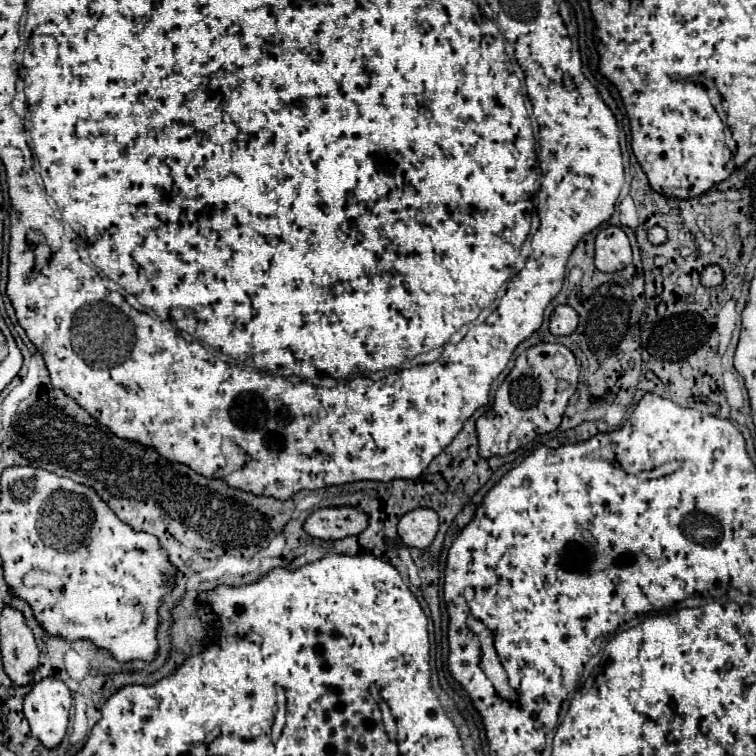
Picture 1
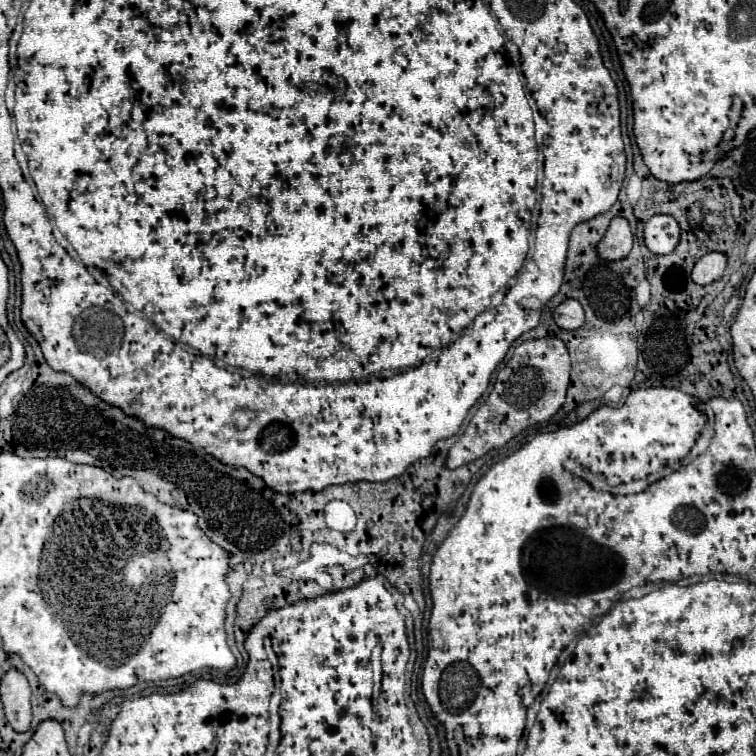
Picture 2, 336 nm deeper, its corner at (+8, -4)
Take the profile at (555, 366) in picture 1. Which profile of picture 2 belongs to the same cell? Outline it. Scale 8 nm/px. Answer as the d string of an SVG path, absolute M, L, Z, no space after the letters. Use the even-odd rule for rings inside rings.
M544 337L524 341L514 349L512 359L498 371L496 383L488 401L476 411L464 435L448 451L446 467L456 469L474 459L480 459L492 449L504 447L520 431L548 421L564 403L570 377L570 355L558 337Z

